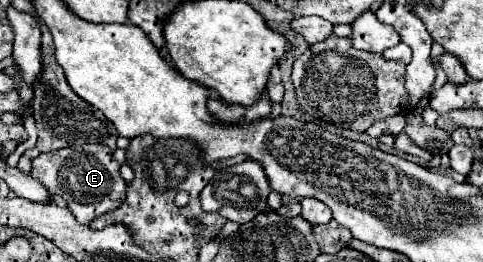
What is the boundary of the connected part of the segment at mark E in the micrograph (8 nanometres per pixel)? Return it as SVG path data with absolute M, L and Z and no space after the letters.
M83 144L79 148L61 148L55 152L39 154L33 160L31 176L45 184L51 194L61 196L67 208L81 224L89 224L101 214L113 212L125 200L125 180L119 174L121 164L113 158L113 152L105 144Z

